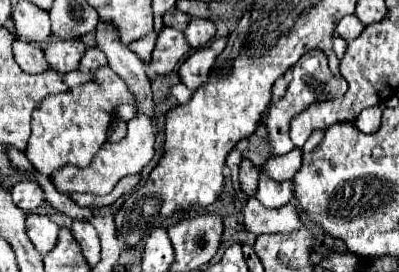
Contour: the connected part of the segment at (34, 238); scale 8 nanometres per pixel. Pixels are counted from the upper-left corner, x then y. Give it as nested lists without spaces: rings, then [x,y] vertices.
[[[26,214],[26,234],[34,248],[44,256],[48,254],[58,238],[58,224],[42,214]]]

